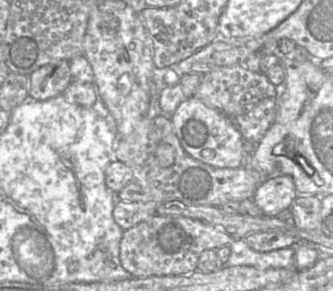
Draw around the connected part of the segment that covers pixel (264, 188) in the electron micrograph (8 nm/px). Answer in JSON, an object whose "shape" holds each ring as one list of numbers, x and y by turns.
{"shape":[[290,176,265,178,255,190,252,200,261,209,263,216,277,217,289,210,298,196]]}

